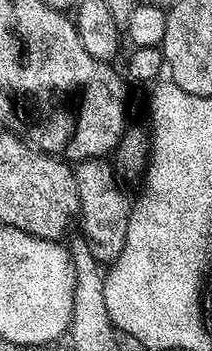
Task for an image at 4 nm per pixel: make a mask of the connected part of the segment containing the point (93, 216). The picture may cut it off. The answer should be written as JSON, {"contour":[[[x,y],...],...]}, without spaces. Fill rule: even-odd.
{"contour":[[[104,159],[83,160],[76,165],[77,189],[79,190],[79,228],[85,231],[87,247],[91,254],[102,266],[110,266],[115,263],[121,254],[123,246],[127,246],[127,226],[131,211],[131,198],[121,189],[117,181],[118,173],[112,163]],[[113,168],[114,172],[113,173]]]}

